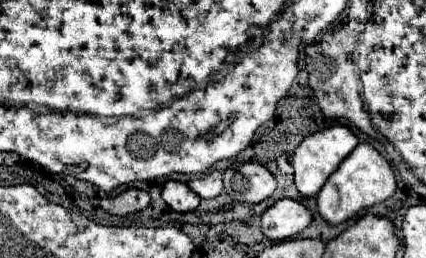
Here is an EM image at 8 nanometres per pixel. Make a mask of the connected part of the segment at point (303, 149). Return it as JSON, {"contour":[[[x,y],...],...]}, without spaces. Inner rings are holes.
{"contour":[[[334,125],[334,127],[328,127],[324,131],[318,131],[318,133],[308,135],[298,145],[298,149],[294,151],[294,157],[292,157],[294,183],[296,183],[296,189],[300,191],[300,195],[302,197],[316,197],[318,191],[324,187],[326,179],[354,151],[356,145],[358,145],[358,137],[348,127],[344,127],[344,125]]]}

